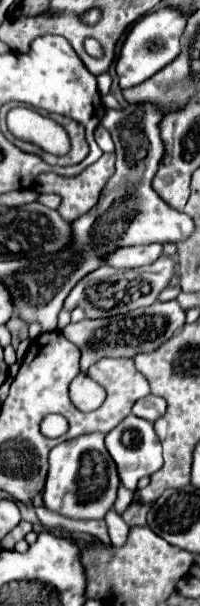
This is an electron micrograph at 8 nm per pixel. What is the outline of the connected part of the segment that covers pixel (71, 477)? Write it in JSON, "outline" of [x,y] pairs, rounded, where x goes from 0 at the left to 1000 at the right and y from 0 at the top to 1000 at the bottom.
{"outline":[[[520,713],[410,716],[390,723],[290,733],[250,746],[250,779],[220,802],[220,835],[350,855],[500,858],[570,835],[580,809],[600,802],[580,766],[530,736]]]}

